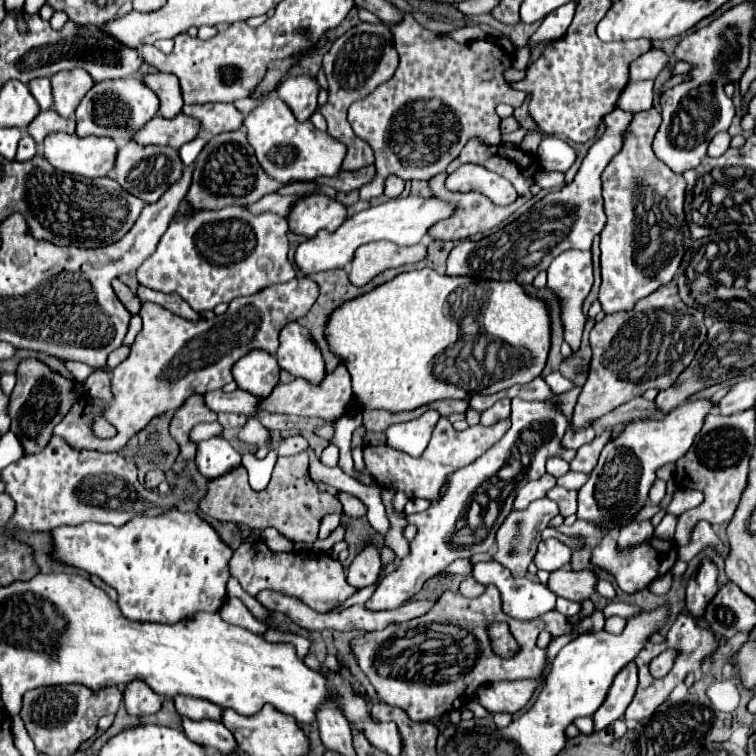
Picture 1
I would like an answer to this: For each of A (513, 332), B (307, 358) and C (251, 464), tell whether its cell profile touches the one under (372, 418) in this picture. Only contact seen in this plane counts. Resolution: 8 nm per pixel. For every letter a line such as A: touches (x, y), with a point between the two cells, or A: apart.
A: touches (398, 411)
B: apart
C: apart

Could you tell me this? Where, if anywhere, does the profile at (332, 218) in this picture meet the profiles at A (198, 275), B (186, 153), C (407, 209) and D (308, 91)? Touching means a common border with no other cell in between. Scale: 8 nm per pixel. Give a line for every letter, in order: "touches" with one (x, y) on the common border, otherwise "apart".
A: touches (287, 222)
B: apart
C: touches (327, 229)
D: apart

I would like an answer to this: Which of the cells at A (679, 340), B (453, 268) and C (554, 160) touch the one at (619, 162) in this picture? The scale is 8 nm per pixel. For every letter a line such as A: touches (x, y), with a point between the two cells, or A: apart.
A: touches (641, 299)
B: touches (605, 168)
C: apart

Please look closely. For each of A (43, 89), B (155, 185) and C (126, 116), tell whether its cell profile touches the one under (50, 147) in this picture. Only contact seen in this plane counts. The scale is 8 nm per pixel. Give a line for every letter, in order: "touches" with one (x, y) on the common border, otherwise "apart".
A: apart
B: touches (115, 160)
C: touches (97, 136)

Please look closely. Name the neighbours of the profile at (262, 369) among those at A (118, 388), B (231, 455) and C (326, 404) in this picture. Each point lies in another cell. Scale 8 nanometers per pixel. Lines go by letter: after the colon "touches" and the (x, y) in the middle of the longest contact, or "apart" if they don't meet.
A: touches (247, 353)
B: apart
C: touches (270, 393)

